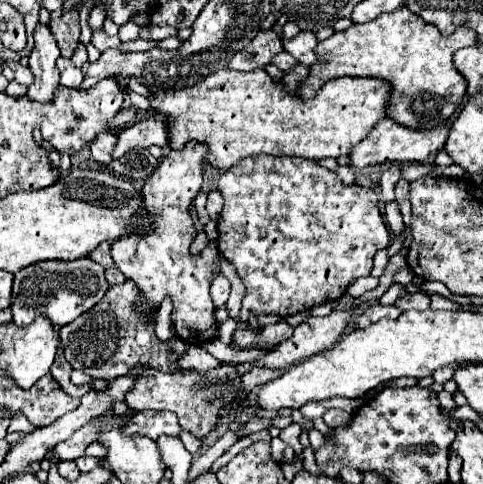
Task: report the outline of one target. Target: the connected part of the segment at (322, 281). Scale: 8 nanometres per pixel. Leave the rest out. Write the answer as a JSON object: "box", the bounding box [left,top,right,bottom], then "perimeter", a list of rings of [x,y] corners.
{"box":[218,156,390,320],"perimeter":[[[250,156],[220,176],[218,190],[224,196],[224,208],[218,218],[218,252],[236,268],[246,286],[242,320],[248,318],[250,310],[256,316],[276,314],[286,318],[308,312],[316,304],[342,298],[356,278],[370,274],[376,250],[390,244],[376,192],[356,184],[344,186],[334,170],[322,168],[316,160]]]}

